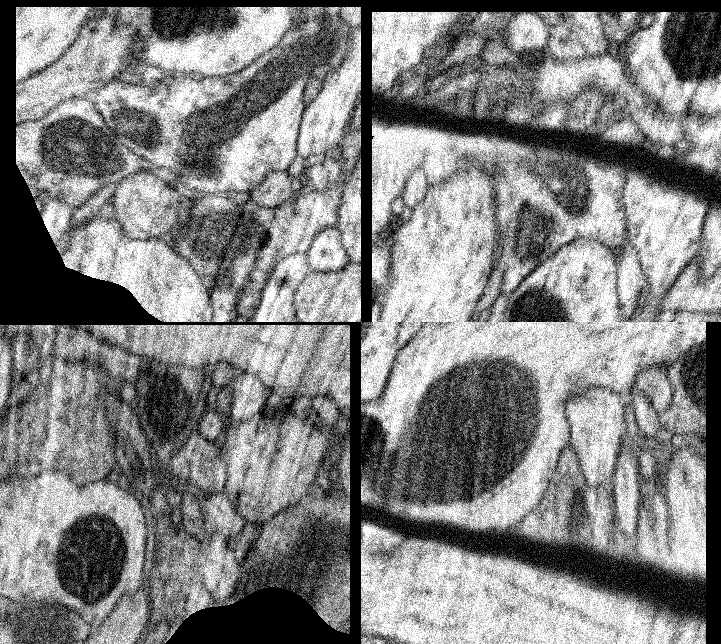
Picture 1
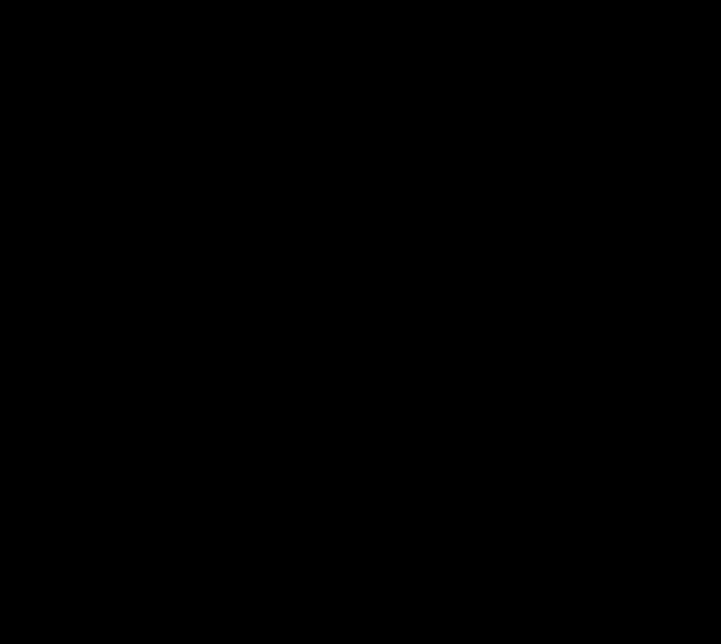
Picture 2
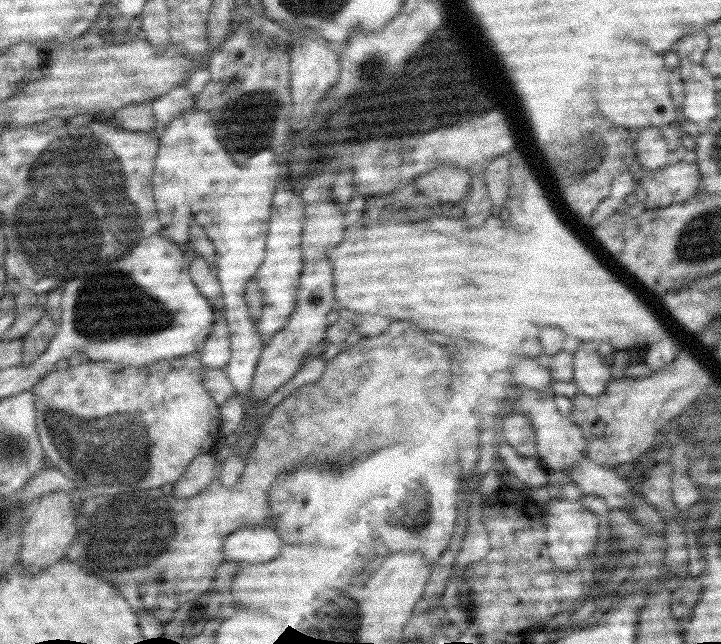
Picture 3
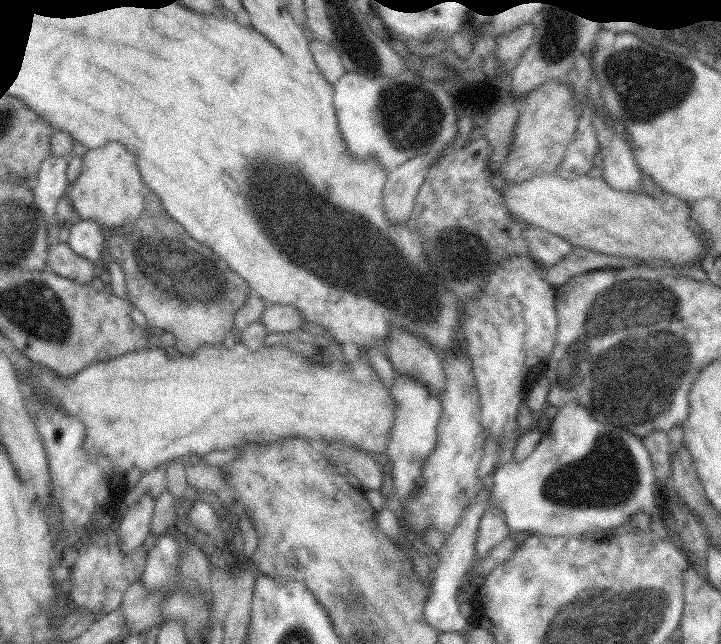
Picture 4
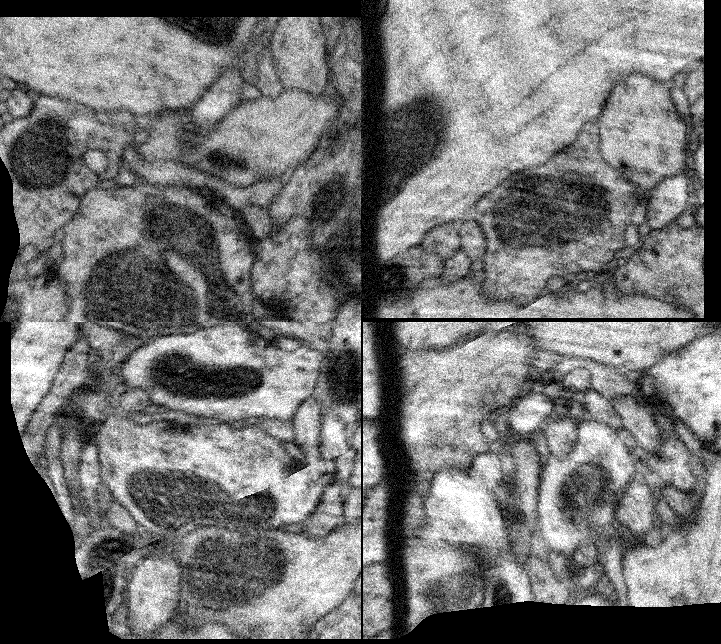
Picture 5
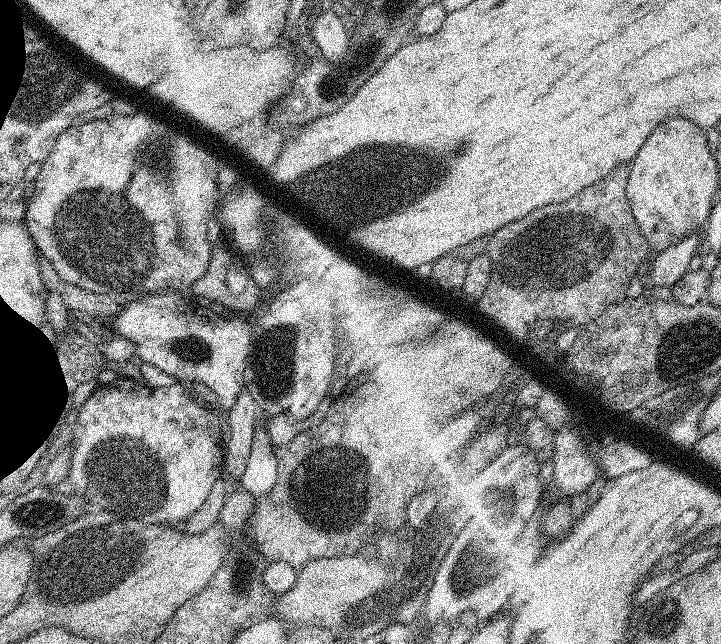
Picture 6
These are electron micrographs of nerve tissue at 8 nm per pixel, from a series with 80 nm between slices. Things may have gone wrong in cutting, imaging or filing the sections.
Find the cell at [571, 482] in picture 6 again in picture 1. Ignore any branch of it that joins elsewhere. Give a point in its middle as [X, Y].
[248, 394]

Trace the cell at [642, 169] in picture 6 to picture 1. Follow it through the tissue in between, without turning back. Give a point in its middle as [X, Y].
[598, 430]

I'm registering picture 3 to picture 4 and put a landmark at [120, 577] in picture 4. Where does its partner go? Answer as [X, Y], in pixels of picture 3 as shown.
[600, 427]

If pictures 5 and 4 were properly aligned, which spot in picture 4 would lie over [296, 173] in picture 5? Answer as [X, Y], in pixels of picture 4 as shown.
[520, 231]

